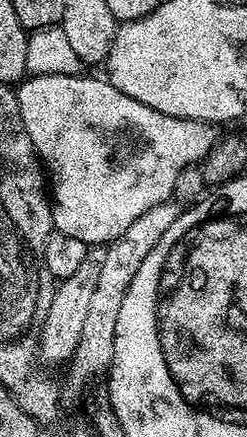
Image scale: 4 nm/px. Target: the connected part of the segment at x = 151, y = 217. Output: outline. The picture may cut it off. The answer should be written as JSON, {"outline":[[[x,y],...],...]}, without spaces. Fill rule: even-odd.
{"outline":[[[177,200],[161,201],[156,207],[144,211],[114,241],[105,246],[101,254],[98,266],[100,275],[96,275],[96,287],[86,308],[86,317],[82,330],[80,331],[80,343],[76,343],[76,351],[70,357],[68,368],[70,368],[70,381],[74,385],[82,385],[86,377],[98,377],[109,370],[114,361],[114,344],[116,343],[116,319],[120,319],[120,307],[124,303],[124,295],[136,279],[136,271],[140,271],[140,263],[148,259],[148,251],[160,243],[164,231],[176,223],[176,219],[183,211],[183,206]]]}

